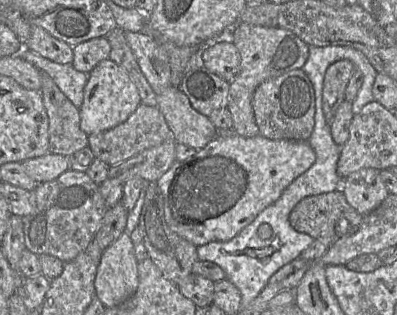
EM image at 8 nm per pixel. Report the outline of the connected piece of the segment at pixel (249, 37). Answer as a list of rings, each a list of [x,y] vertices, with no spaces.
[[[237,23],[227,38],[235,44],[240,53],[240,70],[235,79],[229,83],[226,106],[233,120],[232,131],[242,137],[254,137],[259,135],[252,106],[256,88],[266,80],[302,68],[308,59],[309,46],[289,30],[246,23]]]

